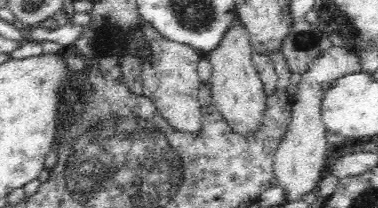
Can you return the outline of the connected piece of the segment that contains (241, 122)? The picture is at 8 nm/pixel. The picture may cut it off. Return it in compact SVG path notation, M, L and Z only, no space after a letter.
M235 20L227 29L217 48L209 52L213 72L208 84L213 102L231 130L239 134L255 133L260 128L266 112L266 98L263 83L252 61L254 52L250 36L241 21Z

